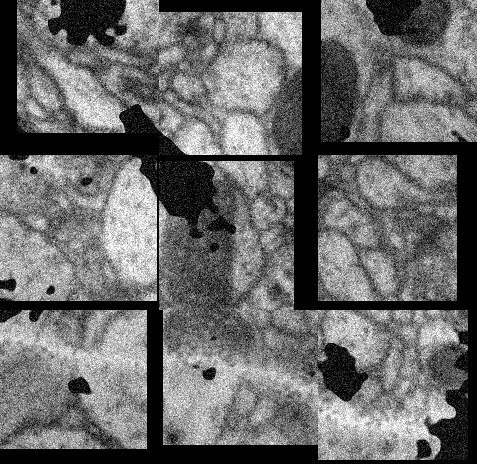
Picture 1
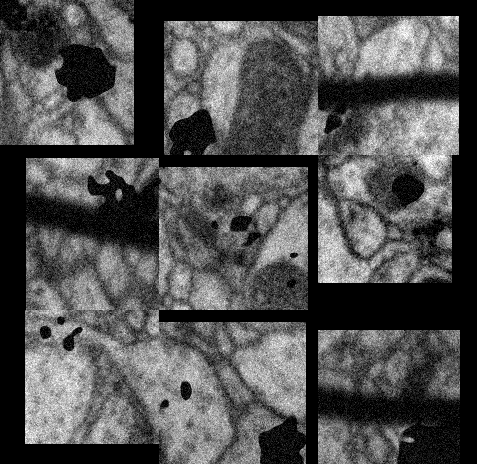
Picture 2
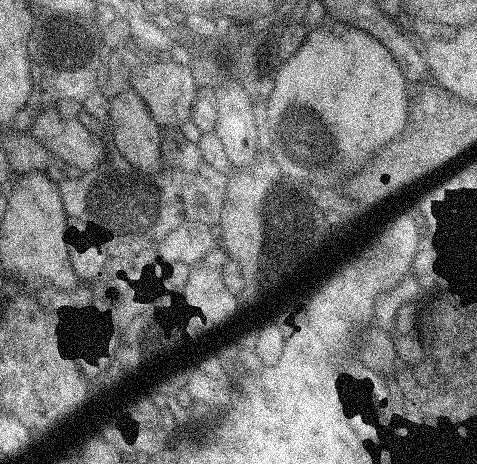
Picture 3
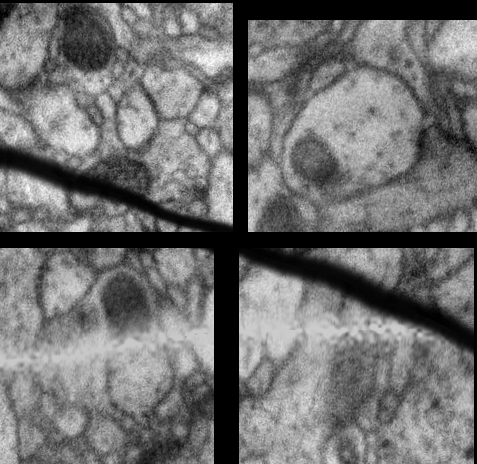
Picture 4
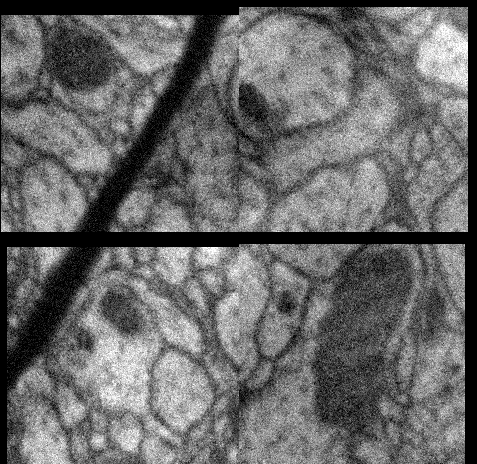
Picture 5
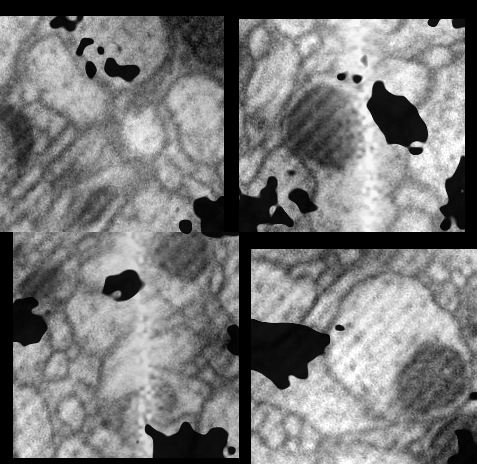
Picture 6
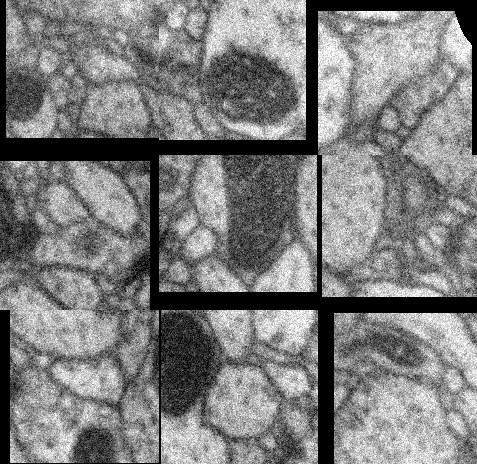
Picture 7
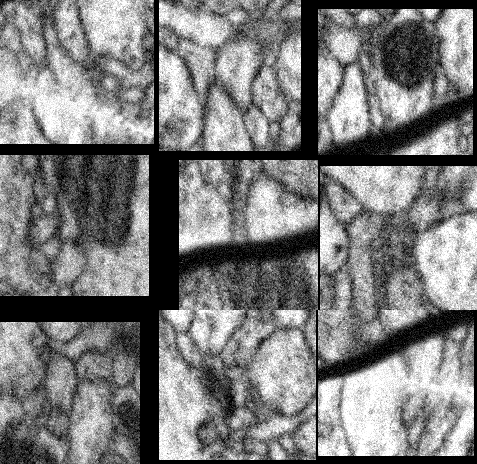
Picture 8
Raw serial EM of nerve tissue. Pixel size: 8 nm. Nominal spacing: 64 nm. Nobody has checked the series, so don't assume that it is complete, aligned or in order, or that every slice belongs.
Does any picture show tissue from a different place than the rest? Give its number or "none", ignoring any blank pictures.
none

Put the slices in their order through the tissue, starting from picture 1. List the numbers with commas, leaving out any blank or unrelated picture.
1, 7, 2, 6, 3, 4, 5, 8

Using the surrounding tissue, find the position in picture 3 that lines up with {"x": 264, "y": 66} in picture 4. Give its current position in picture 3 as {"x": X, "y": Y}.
{"x": 231, "y": 37}

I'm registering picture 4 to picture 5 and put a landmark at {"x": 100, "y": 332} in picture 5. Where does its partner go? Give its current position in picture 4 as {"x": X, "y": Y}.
{"x": 101, "y": 315}

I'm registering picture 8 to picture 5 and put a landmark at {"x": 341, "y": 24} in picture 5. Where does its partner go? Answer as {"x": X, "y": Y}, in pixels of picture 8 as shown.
{"x": 419, "y": 218}

